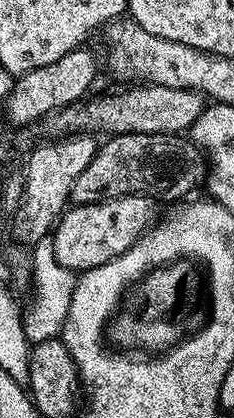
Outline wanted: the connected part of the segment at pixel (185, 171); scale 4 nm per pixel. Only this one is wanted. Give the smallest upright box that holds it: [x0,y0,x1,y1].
[69,133,207,205]

